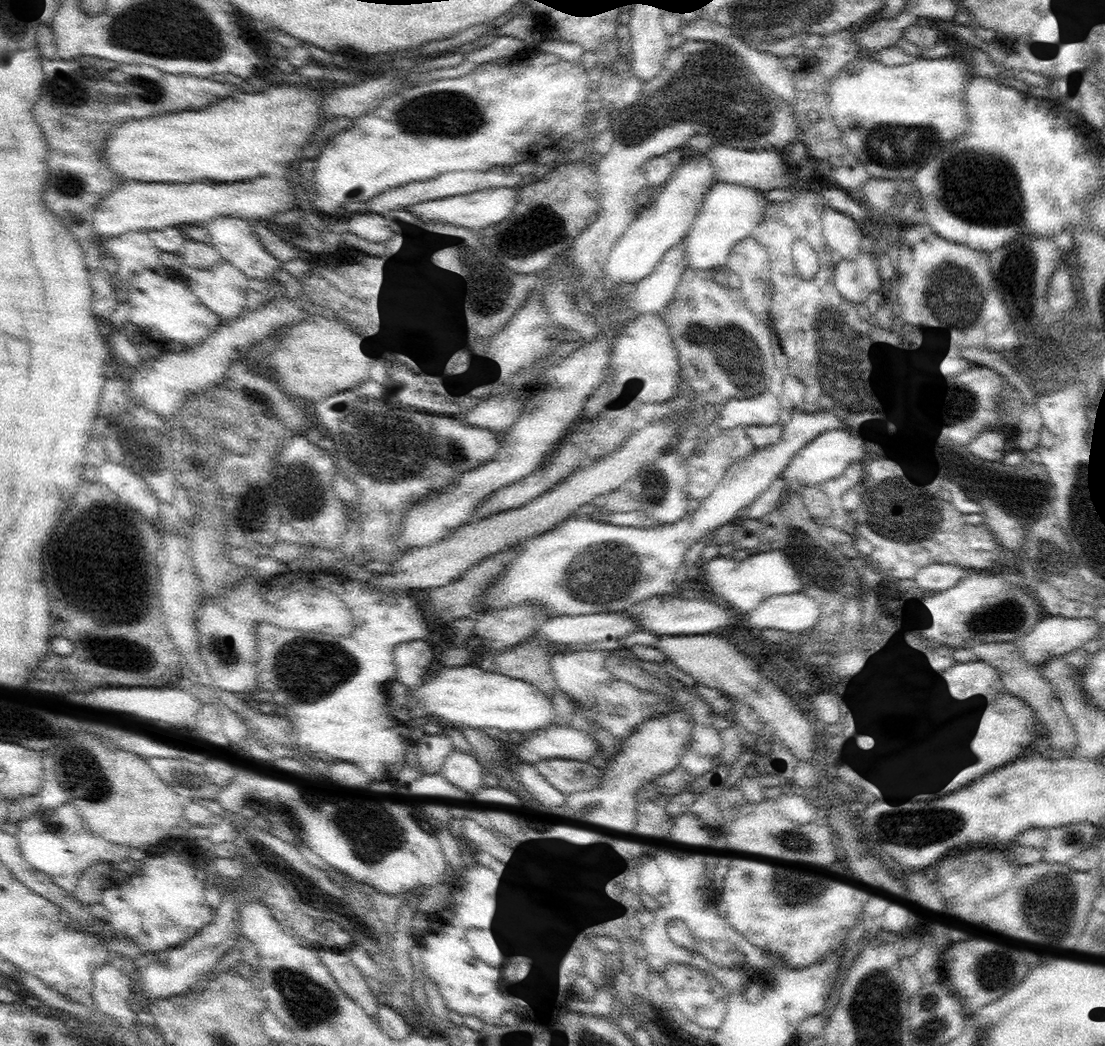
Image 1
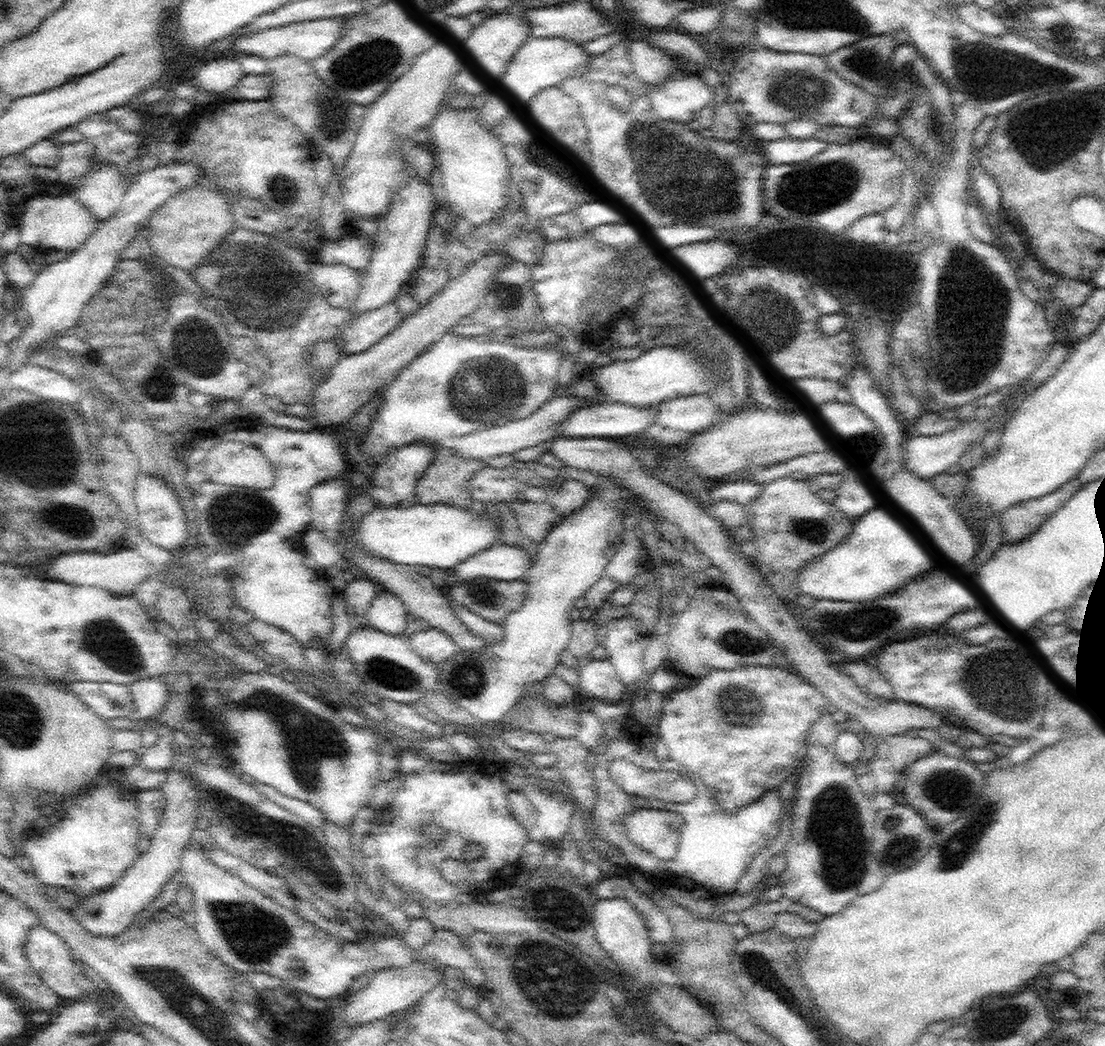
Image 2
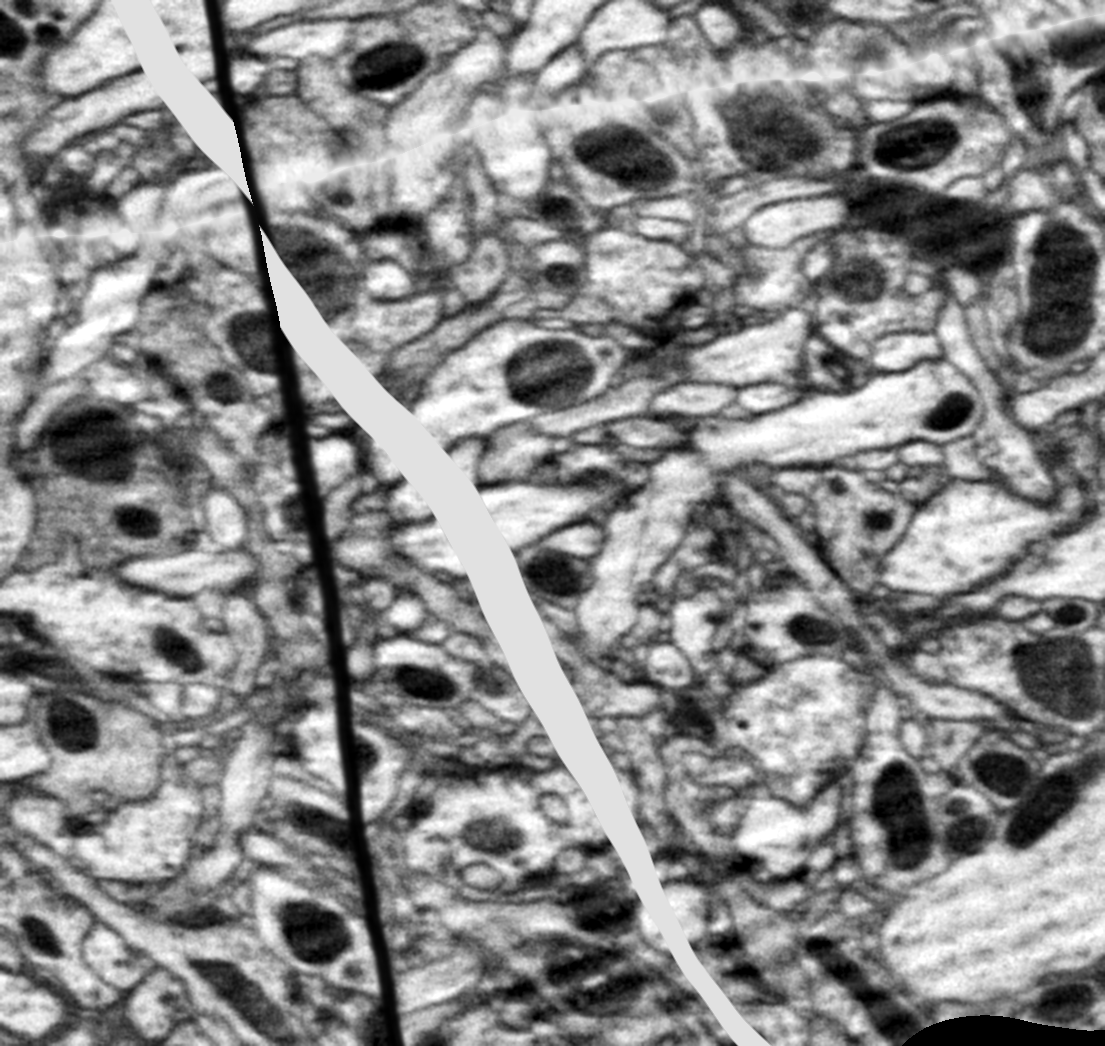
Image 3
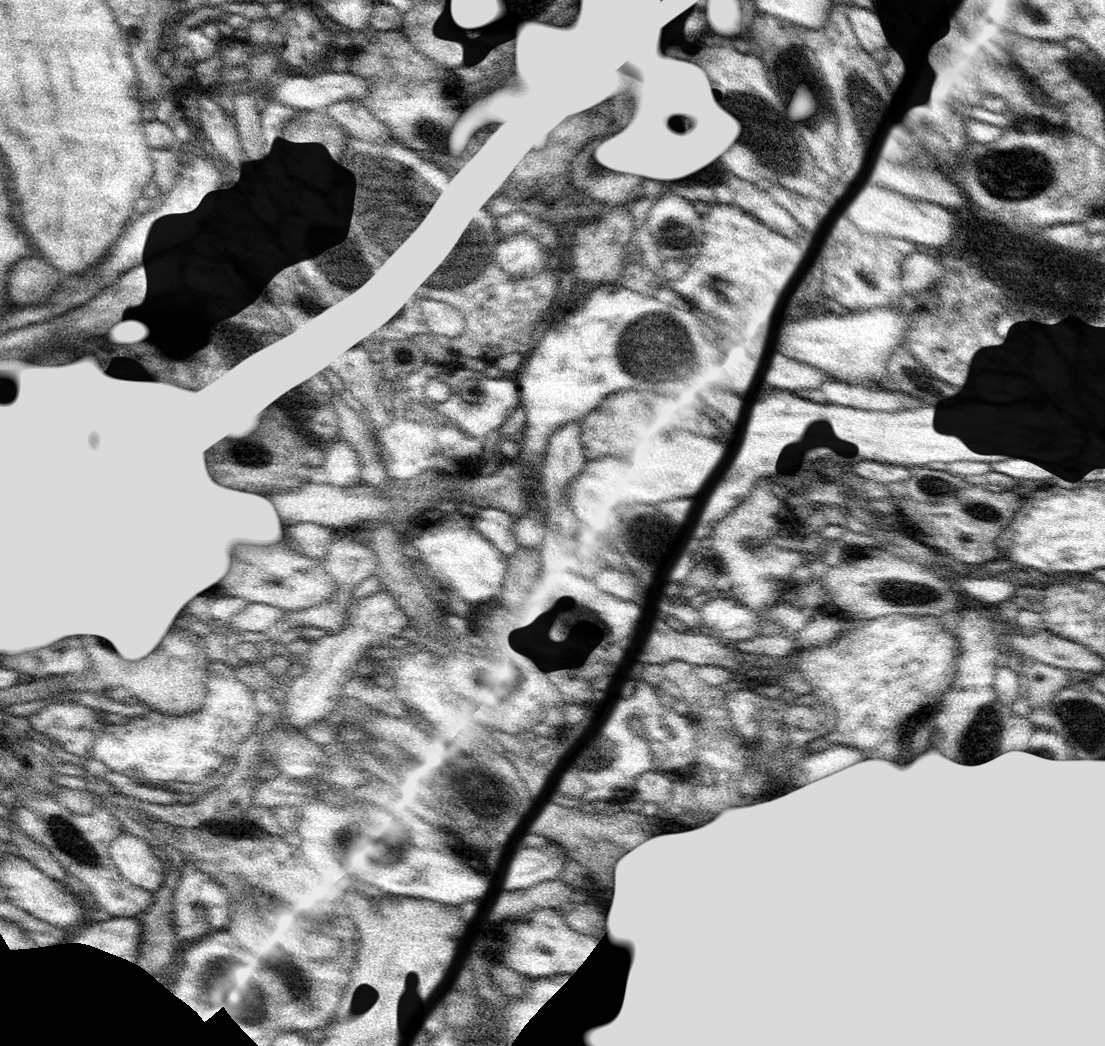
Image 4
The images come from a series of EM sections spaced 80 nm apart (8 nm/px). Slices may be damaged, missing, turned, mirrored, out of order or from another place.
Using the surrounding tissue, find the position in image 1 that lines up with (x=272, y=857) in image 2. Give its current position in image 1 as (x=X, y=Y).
(x=334, y=932)

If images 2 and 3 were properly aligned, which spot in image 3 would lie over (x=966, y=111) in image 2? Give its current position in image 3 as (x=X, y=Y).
(x=1060, y=76)

